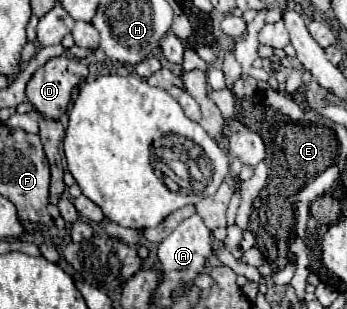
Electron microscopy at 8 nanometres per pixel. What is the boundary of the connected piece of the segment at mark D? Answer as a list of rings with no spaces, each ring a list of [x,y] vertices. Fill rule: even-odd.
[[[72,55],[48,59],[28,81],[26,99],[46,119],[60,119],[66,113],[74,87],[88,79],[88,67]]]

